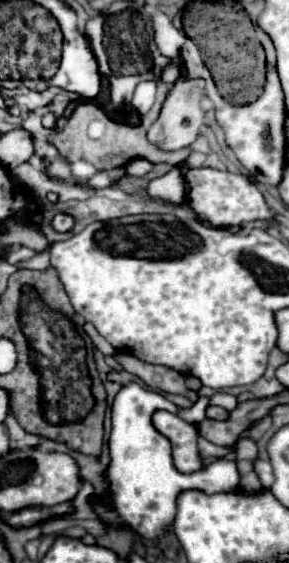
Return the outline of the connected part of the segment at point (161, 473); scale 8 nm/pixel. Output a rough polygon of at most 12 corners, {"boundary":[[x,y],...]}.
{"boundary":[[136,382],[112,404],[112,508],[104,522],[158,540],[186,490],[234,490],[236,460],[182,474],[156,410],[182,410]]}

